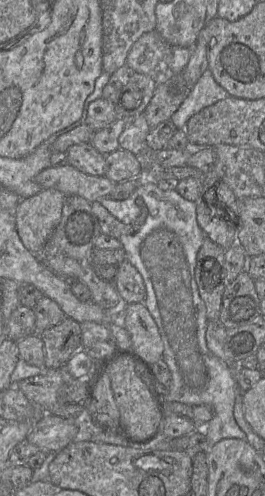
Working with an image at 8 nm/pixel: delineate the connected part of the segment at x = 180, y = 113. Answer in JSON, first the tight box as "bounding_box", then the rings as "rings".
{"bounding_box":[170,68,230,130],"rings":[[[207,68],[170,121],[177,129],[185,130],[187,121],[193,115],[228,96],[230,96],[228,92],[215,81],[211,71]]]}

